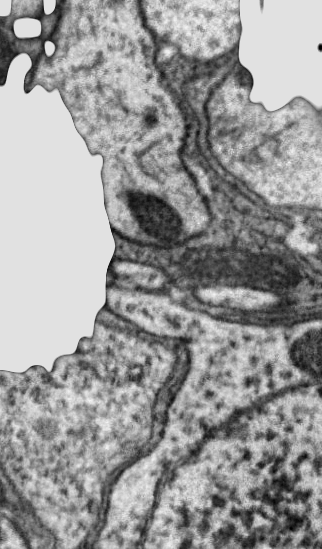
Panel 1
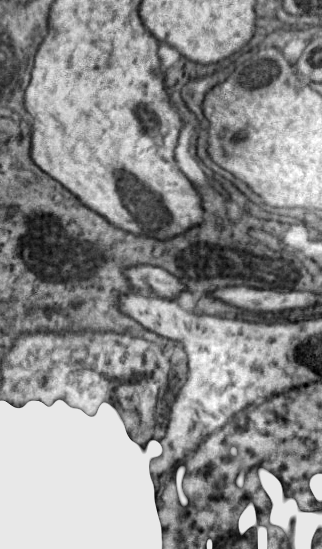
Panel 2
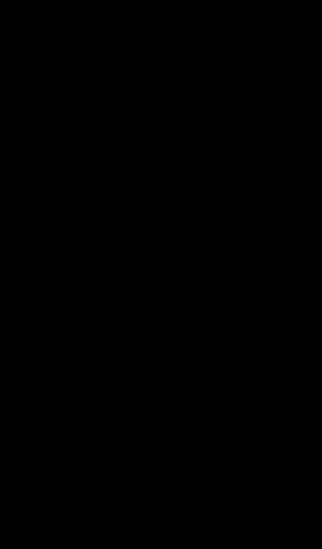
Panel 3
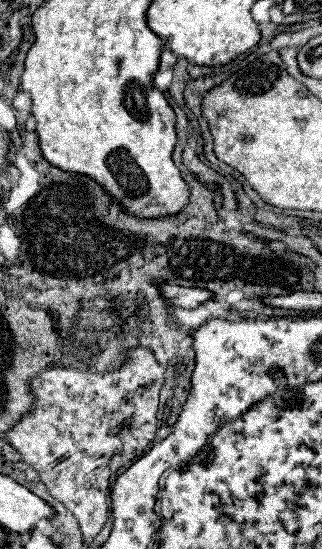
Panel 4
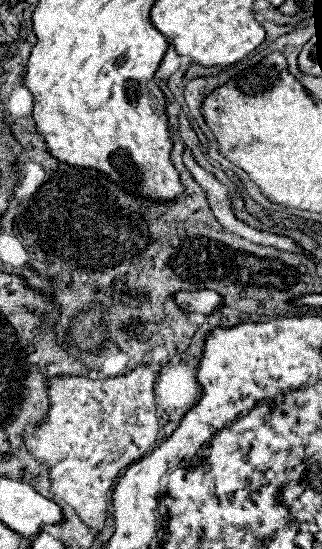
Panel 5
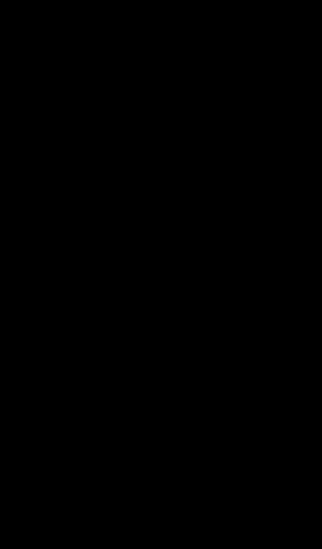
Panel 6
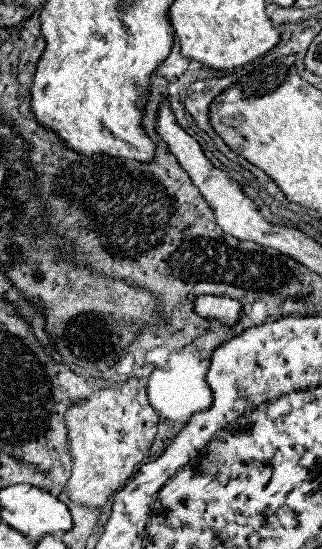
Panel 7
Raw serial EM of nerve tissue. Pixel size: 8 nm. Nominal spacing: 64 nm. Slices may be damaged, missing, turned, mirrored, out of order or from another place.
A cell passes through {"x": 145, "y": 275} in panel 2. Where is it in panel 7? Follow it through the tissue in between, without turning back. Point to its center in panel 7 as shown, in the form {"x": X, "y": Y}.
{"x": 228, "y": 312}

